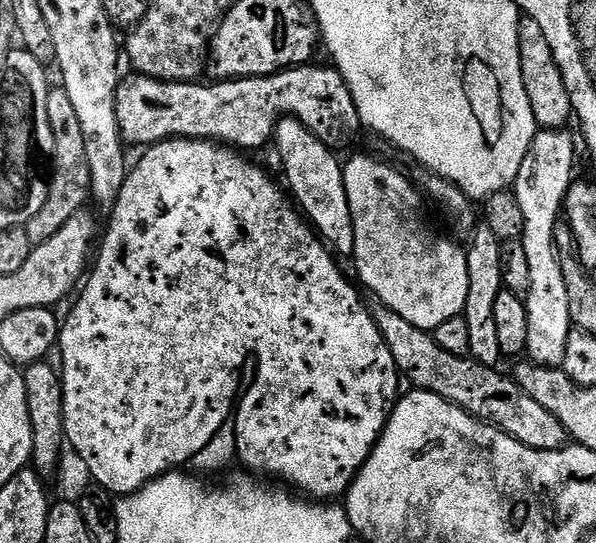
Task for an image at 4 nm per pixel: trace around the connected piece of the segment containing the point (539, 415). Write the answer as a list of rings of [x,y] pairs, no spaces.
[[[376,297],[369,299],[368,309],[370,315],[374,317],[374,323],[384,344],[388,344],[388,352],[392,352],[392,360],[396,360],[399,375],[405,381],[407,378],[411,382],[409,384],[411,387],[427,390],[452,404],[456,404],[461,410],[467,410],[472,417],[486,422],[489,426],[496,427],[497,430],[502,430],[508,436],[520,440],[520,444],[524,444],[528,448],[560,450],[567,445],[568,435],[564,424],[560,424],[560,420],[556,420],[556,416],[552,416],[552,412],[548,412],[548,408],[536,404],[536,400],[532,400],[532,396],[528,396],[528,392],[520,389],[513,377],[506,375],[505,378],[500,372],[501,369],[475,362],[469,356],[461,358],[460,356],[452,356],[452,352],[444,352],[444,348],[440,348],[440,344],[436,344],[433,333],[417,330],[415,326],[408,324],[408,320],[404,320],[404,316],[392,312],[392,308],[388,308],[388,304],[384,304]]]

